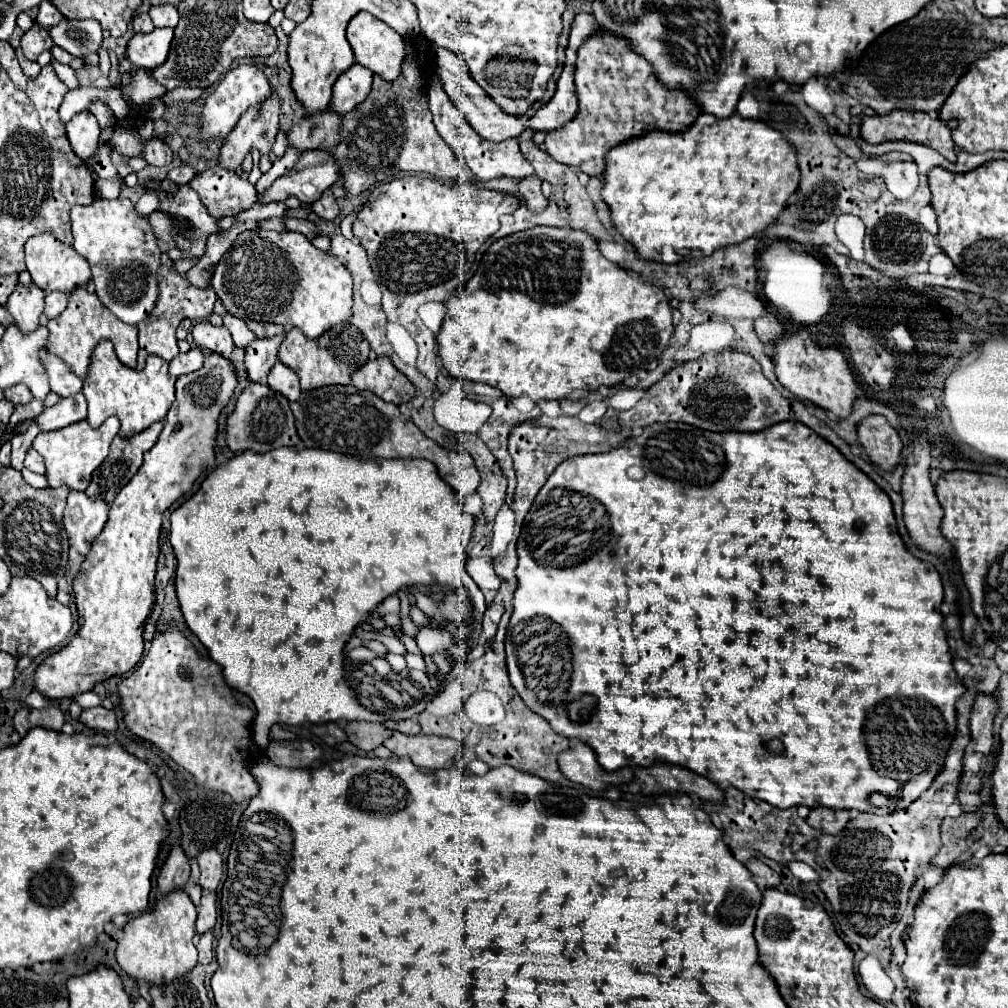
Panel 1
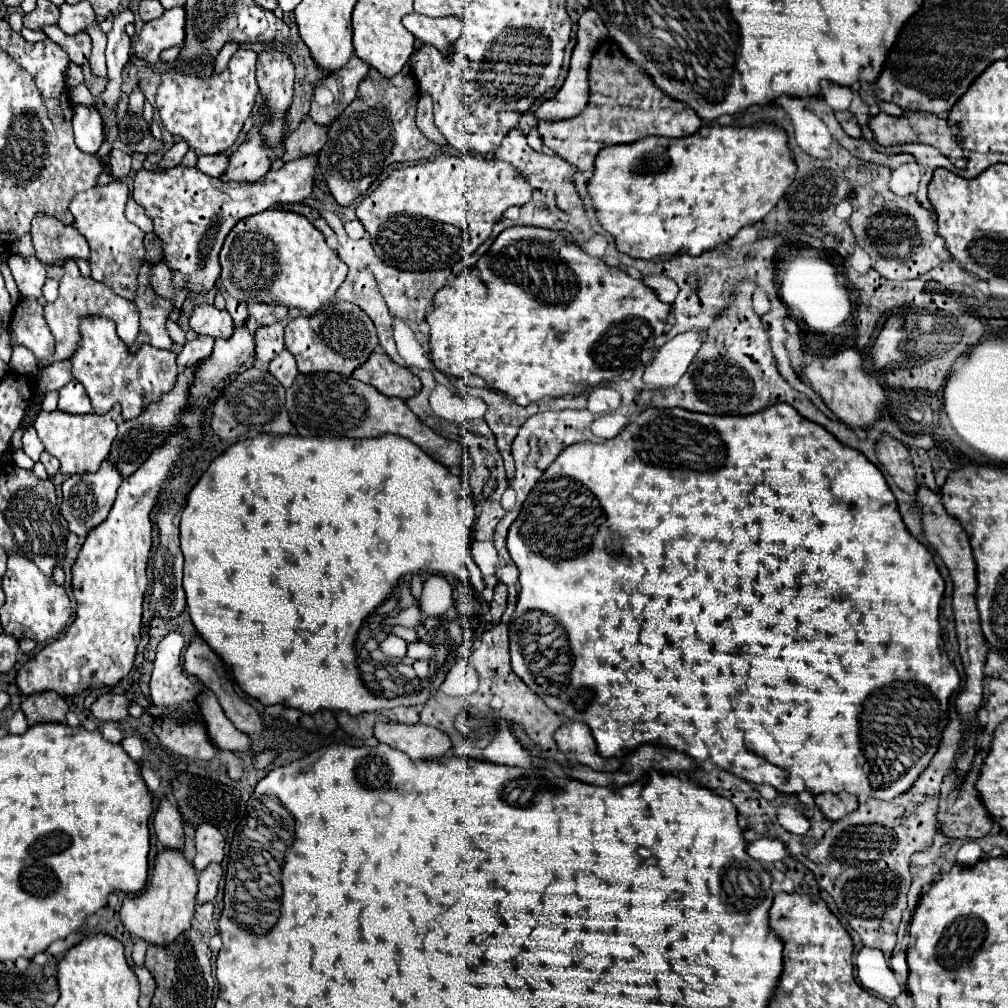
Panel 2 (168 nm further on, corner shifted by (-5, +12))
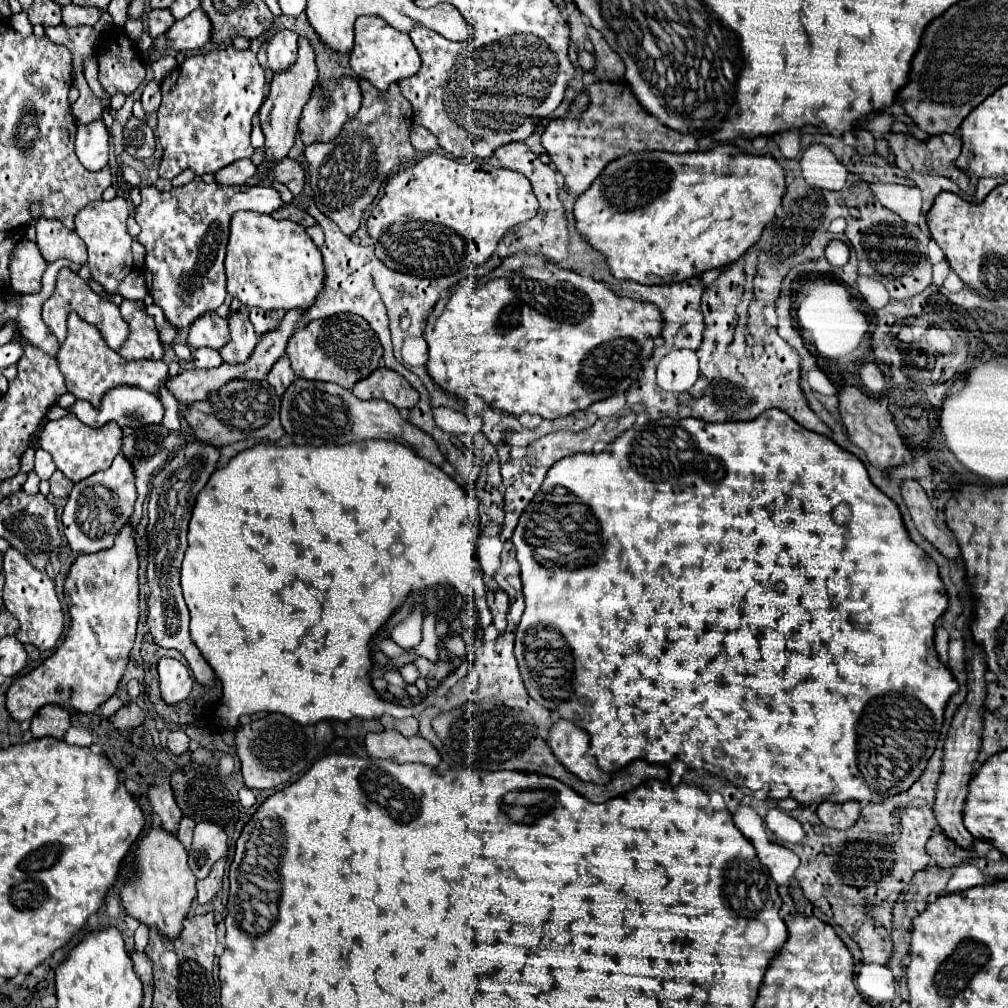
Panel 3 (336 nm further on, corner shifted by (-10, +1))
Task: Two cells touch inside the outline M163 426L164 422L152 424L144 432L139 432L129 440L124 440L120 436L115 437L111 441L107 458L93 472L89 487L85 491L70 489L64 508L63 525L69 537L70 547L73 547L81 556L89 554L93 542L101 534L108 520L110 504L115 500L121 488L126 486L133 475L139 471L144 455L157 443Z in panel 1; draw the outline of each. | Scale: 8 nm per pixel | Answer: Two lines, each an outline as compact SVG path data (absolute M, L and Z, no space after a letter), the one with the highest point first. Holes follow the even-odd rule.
M157 422L152 424L151 427L139 432L139 434L131 437L129 440L124 440L120 436L115 437L111 441L110 452L107 458L103 461L100 467L96 468L96 471L92 474L91 483L89 487L85 489L85 495L90 498L101 498L103 502L110 505L121 488L129 483L129 480L133 478L133 475L139 471L139 467L142 466L144 455L153 448L157 439L163 430L164 422Z
M70 489L64 508L63 525L70 547L87 556L108 520L110 505L101 498L90 498L85 491Z

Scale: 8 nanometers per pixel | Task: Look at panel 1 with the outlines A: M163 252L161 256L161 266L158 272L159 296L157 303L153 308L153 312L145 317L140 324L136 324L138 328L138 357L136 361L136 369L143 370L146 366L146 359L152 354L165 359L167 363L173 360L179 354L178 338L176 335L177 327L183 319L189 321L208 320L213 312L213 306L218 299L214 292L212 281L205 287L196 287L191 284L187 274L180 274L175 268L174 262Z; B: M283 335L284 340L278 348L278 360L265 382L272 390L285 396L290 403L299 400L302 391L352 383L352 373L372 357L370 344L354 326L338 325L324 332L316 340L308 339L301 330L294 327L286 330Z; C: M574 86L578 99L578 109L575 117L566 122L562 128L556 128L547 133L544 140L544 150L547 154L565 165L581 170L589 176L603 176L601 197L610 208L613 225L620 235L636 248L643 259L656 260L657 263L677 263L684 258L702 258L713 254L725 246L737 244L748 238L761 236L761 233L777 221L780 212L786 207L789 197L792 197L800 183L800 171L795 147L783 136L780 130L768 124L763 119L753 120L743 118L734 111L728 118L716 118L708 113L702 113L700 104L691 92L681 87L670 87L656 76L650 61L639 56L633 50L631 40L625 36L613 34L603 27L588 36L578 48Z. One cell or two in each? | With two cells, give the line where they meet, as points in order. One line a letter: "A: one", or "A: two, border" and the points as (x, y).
A: one
B: two, border (278, 358), (298, 377), (302, 390)
C: two, border (701, 112), (690, 126), (678, 133), (652, 128), (617, 143), (604, 156), (603, 175)

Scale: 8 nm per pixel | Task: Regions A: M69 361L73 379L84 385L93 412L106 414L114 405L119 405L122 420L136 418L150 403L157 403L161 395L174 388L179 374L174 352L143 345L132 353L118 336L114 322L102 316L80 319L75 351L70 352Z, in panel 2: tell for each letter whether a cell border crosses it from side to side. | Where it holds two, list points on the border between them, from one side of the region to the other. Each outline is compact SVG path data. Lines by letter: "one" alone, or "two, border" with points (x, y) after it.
A: one

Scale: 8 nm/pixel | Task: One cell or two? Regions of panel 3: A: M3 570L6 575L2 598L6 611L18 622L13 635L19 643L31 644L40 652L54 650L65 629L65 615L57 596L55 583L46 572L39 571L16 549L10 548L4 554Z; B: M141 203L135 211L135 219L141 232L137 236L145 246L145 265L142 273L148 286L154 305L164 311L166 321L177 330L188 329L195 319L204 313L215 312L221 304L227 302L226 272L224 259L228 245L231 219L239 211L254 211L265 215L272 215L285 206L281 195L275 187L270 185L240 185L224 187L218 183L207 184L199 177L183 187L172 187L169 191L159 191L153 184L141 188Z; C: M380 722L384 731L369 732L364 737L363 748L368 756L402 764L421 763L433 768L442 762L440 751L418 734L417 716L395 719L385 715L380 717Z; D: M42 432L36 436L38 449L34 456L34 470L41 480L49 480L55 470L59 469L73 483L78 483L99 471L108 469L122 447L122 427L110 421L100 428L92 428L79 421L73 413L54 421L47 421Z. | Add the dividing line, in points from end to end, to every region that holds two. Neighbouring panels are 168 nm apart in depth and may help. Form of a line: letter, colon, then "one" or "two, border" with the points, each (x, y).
A: one
B: one
C: two, border (384, 730), (397, 730), (403, 735), (418, 734)
D: two, border (38, 449), (45, 449), (50, 454), (57, 468)

